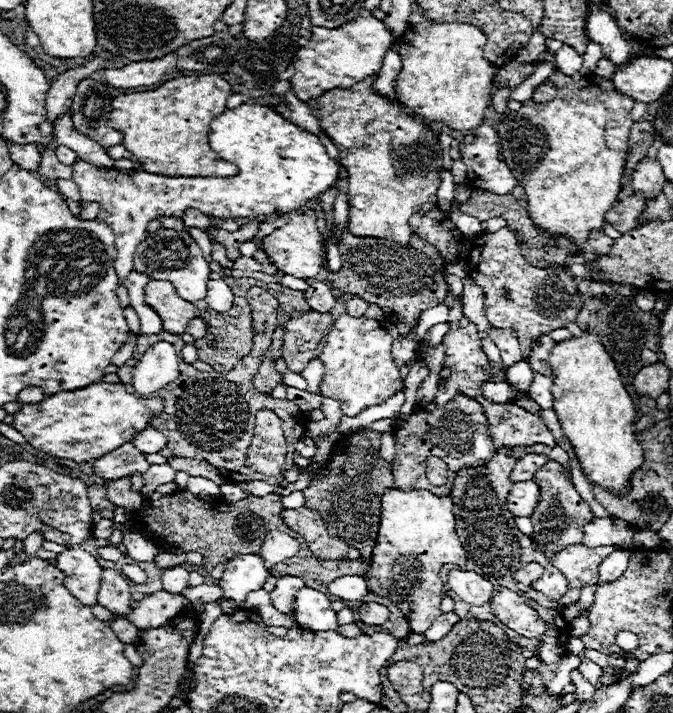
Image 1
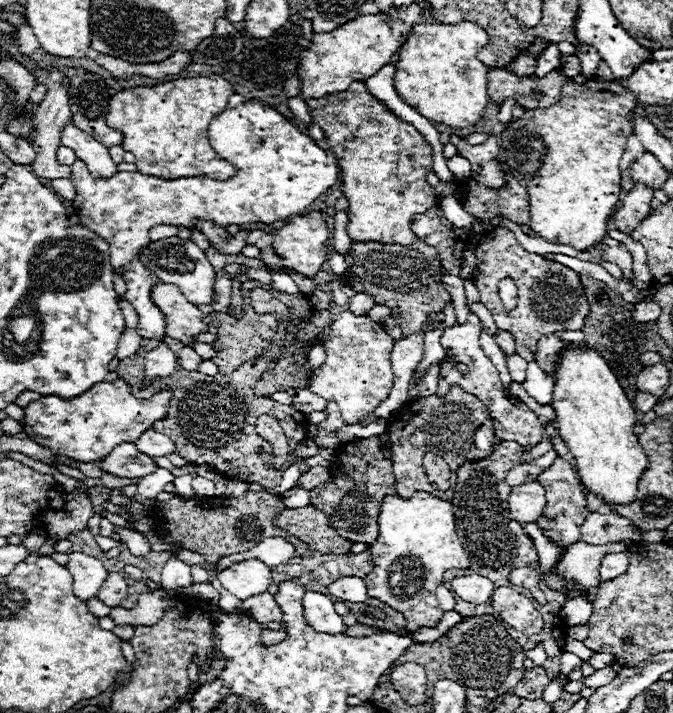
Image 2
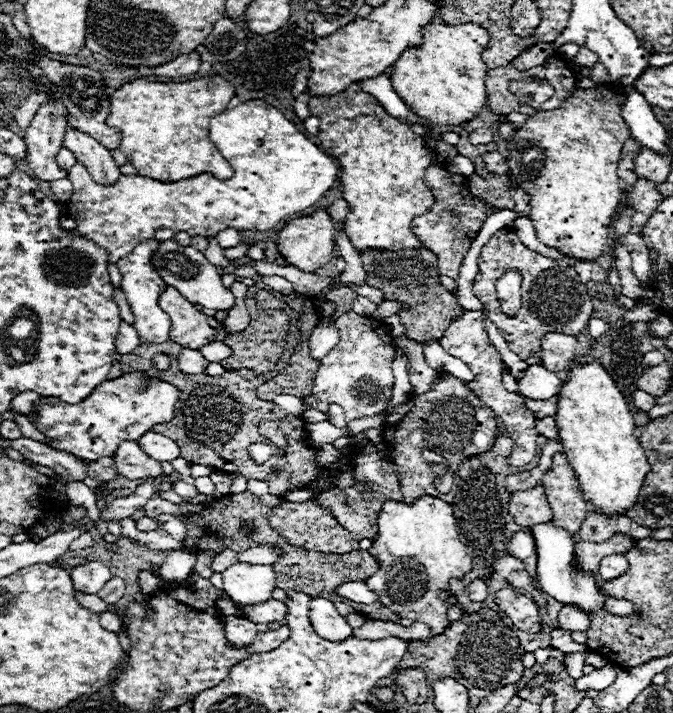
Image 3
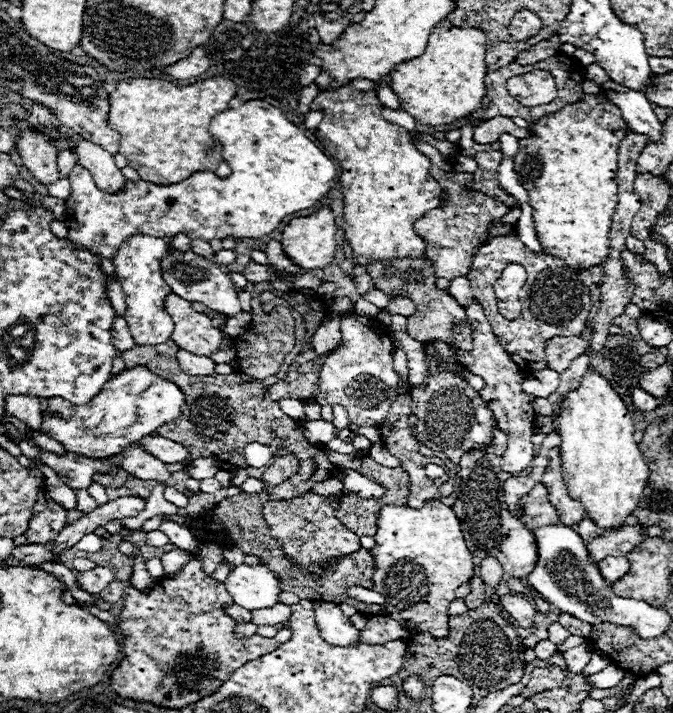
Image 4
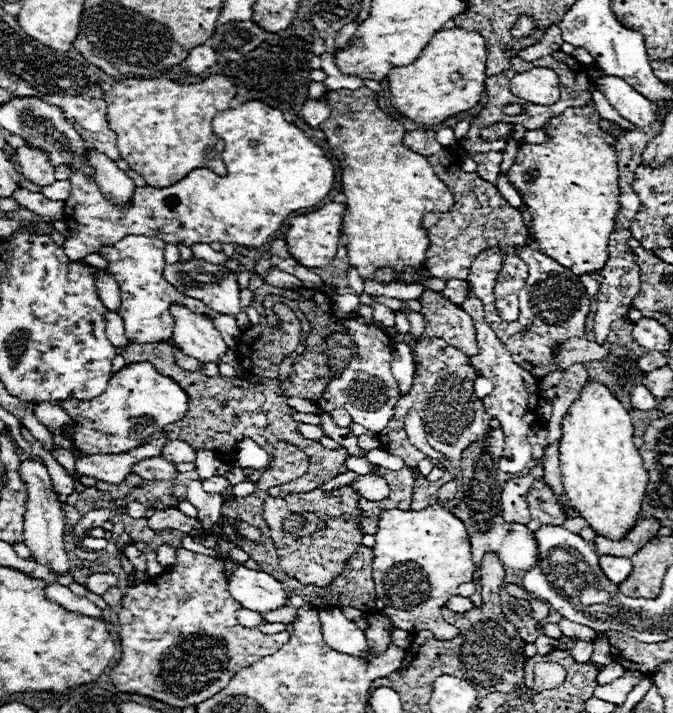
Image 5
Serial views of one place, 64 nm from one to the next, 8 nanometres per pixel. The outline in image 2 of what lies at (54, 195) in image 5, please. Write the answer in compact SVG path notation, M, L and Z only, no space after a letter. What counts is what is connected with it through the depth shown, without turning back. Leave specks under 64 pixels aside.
M56 178L56 180L52 180L52 190L54 190L58 196L62 196L64 200L72 200L74 194L76 194L76 188L74 188L74 184L70 182L70 178Z

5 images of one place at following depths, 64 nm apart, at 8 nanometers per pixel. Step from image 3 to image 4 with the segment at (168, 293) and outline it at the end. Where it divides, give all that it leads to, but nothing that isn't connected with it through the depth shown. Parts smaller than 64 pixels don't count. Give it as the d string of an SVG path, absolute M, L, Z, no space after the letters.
M168 294L164 306L174 322L172 340L192 354L210 356L222 342L220 330L212 326L212 320L206 314L192 310L192 304L178 294Z

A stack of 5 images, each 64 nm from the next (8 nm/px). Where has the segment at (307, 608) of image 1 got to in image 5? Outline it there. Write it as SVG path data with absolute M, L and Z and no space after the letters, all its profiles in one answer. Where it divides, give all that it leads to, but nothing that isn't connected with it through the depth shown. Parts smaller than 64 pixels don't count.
M326 606L326 608L316 608L322 636L328 646L332 646L338 652L346 654L364 654L368 650L364 632L356 628L356 624L348 618L344 618L340 608Z

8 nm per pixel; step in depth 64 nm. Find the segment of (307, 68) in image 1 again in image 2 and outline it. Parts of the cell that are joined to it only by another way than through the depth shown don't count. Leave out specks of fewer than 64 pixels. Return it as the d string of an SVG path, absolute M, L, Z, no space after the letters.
M410 4L408 8L392 8L388 14L368 14L358 16L354 22L346 22L332 32L314 32L314 48L302 52L298 64L298 78L302 82L300 98L322 98L332 92L346 90L356 80L366 80L374 76L386 62L392 60L394 52L406 42L408 32L420 16L420 6Z

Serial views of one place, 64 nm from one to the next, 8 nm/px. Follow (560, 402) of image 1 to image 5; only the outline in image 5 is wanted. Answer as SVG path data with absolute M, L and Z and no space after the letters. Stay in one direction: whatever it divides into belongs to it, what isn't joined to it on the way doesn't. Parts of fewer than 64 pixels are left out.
M588 380L580 398L562 418L560 468L570 506L596 530L598 536L622 538L640 514L648 474L634 446L634 428L628 410L600 382Z

